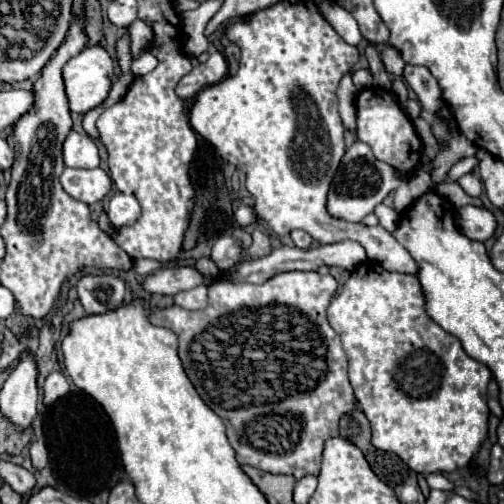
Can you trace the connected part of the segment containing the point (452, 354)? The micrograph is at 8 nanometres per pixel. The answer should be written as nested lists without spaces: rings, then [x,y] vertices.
[[[365,262],[333,298],[327,318],[331,328],[341,336],[347,352],[349,380],[359,408],[371,422],[375,448],[397,454],[417,474],[453,472],[469,464],[487,436],[489,408],[485,388],[491,372],[485,364],[469,358],[461,342],[427,316],[423,302],[425,298],[417,276],[389,272],[383,266]]]

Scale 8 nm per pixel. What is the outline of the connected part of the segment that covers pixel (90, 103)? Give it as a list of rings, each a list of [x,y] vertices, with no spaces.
[[[89,46],[69,58],[63,68],[63,80],[71,112],[85,114],[97,108],[111,90],[115,64],[103,46]]]

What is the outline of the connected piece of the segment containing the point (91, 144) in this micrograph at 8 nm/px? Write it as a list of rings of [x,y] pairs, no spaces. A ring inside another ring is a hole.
[[[75,130],[69,132],[63,144],[63,160],[69,168],[97,168],[99,166],[99,148],[91,136]]]

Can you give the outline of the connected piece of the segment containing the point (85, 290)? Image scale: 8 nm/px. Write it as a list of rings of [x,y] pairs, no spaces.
[[[107,272],[85,274],[79,278],[75,288],[87,314],[107,312],[125,300],[125,282]]]

